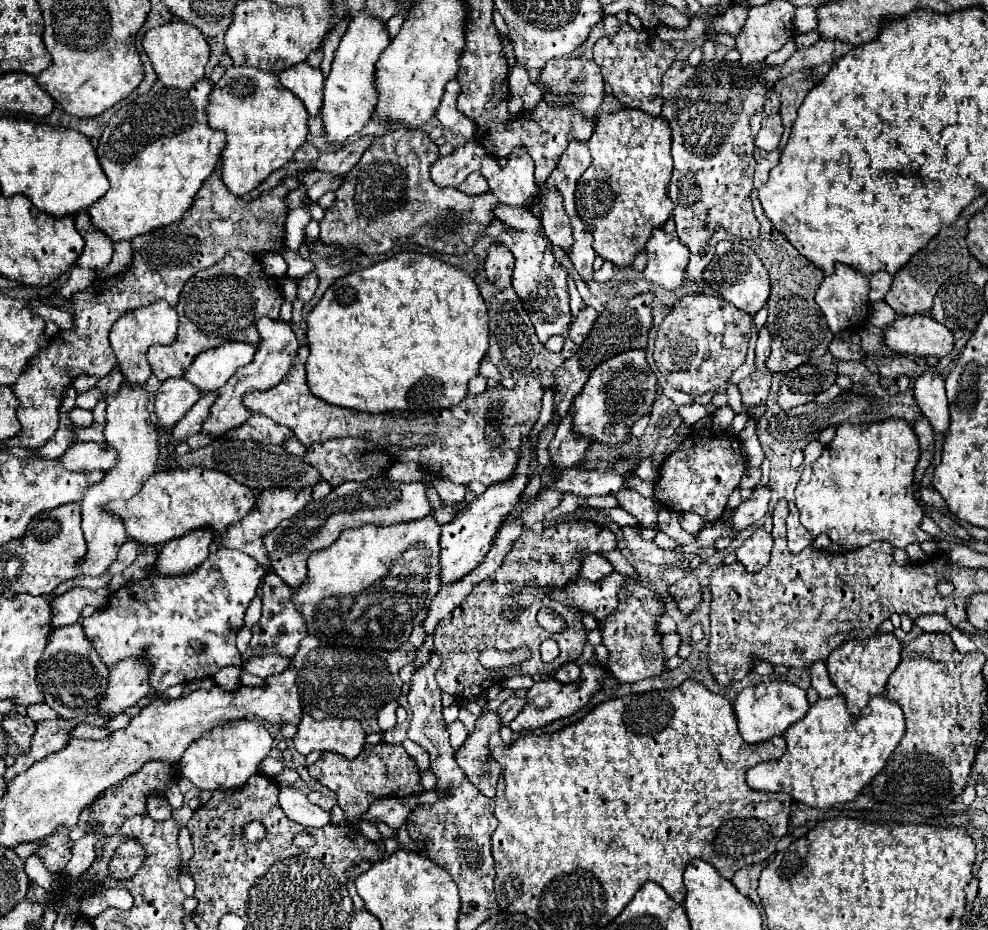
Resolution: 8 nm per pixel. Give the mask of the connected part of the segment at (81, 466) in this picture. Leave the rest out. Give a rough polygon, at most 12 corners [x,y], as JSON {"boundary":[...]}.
{"boundary":[[75,442],[57,460],[71,472],[107,472],[115,450]]}

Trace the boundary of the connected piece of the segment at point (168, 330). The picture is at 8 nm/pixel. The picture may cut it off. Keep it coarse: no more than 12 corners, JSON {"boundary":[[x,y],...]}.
{"boundary":[[155,302],[123,314],[109,332],[131,386],[151,376],[147,348],[171,344],[177,312]]}

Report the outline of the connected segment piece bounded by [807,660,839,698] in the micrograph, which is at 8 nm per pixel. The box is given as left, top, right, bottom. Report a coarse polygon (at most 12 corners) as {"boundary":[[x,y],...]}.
{"boundary":[[813,662],[807,668],[811,688],[819,698],[839,694],[829,680],[825,662]]}

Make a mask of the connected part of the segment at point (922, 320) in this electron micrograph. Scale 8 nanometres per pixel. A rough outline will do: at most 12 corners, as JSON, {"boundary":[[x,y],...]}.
{"boundary":[[901,316],[883,330],[901,354],[945,358],[953,332],[931,316]]}

